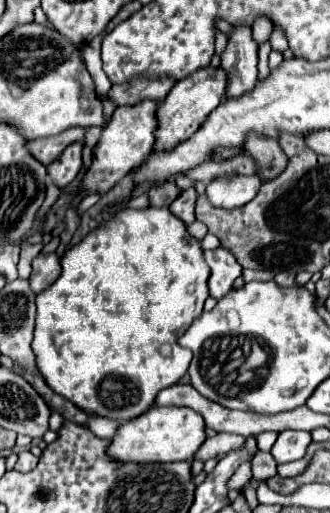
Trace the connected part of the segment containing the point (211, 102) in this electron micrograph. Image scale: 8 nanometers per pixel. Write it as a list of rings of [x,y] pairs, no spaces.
[[[206,66],[206,70],[198,70],[198,74],[192,74],[190,78],[182,78],[182,82],[176,82],[176,86],[160,102],[160,108],[158,108],[158,128],[156,128],[154,150],[170,150],[178,142],[190,138],[190,134],[198,130],[202,120],[206,120],[206,116],[222,102],[226,86],[228,86],[226,72],[222,68],[212,68],[212,66]]]

